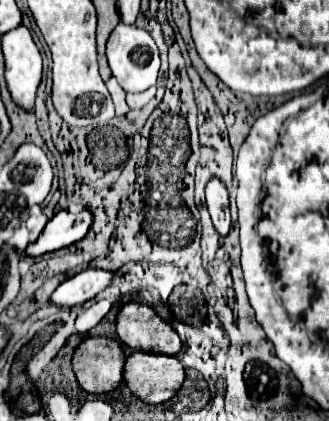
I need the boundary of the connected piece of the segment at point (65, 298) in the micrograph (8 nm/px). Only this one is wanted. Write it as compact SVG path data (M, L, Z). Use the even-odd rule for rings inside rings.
M83 270L75 274L73 278L61 282L57 290L51 294L49 304L53 306L77 306L91 298L95 298L99 292L103 292L111 284L113 274L107 270Z

